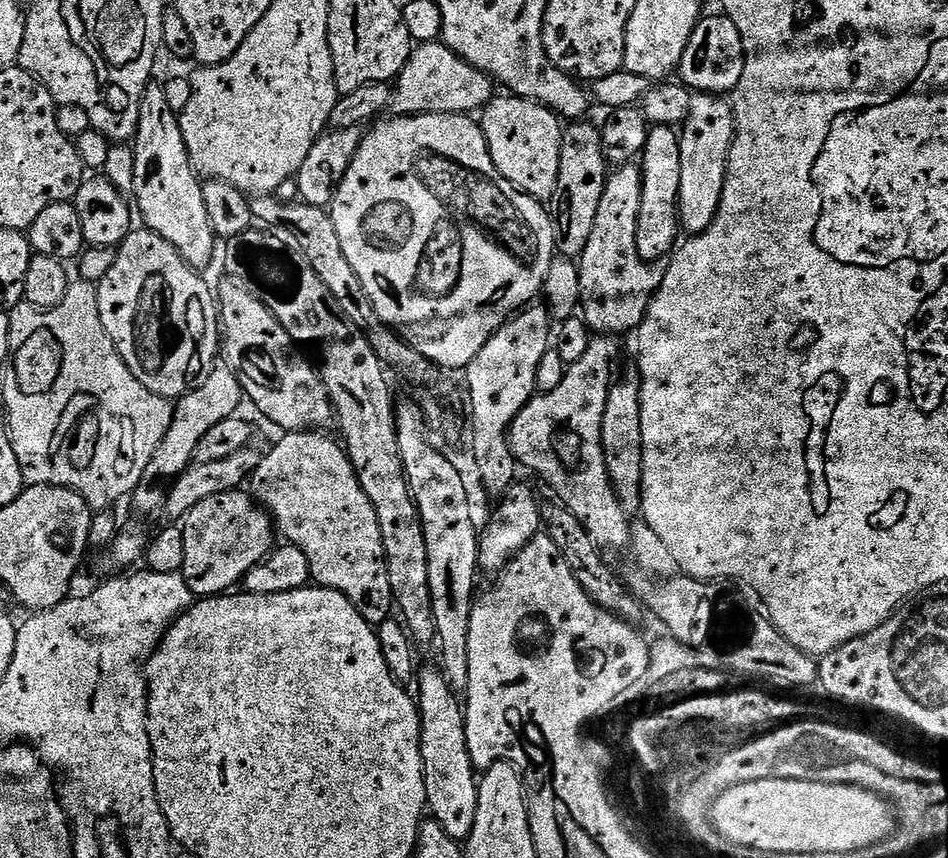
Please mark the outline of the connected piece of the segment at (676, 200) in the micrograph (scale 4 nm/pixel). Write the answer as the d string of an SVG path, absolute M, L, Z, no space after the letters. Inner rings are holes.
M653 127L638 163L642 178L642 206L638 210L638 254L643 260L660 262L671 257L682 236L680 227L680 183L682 154L676 128Z

